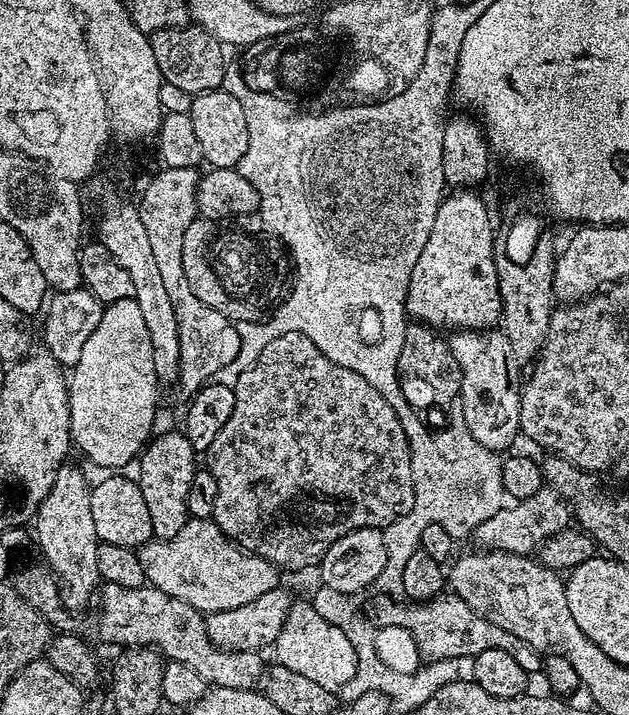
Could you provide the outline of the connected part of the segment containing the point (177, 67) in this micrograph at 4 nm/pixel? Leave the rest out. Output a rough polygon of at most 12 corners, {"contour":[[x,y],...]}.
{"contour":[[199,26],[151,33],[161,81],[193,97],[224,82],[225,45]]}

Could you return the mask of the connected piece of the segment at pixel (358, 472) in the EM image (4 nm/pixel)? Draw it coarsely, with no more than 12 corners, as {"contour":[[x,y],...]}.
{"contour":[[264,340],[213,520],[281,570],[415,510],[394,406]]}

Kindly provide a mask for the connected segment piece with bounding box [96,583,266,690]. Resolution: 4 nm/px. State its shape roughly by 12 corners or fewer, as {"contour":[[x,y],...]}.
{"contour":[[105,583],[108,644],[155,648],[213,688],[255,689],[259,651],[223,652],[194,606]]}

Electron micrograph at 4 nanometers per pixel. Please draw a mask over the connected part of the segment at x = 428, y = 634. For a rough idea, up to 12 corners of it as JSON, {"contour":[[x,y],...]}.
{"contour":[[455,594],[395,604],[379,623],[408,628],[425,661],[506,650],[524,672],[541,653]]}

